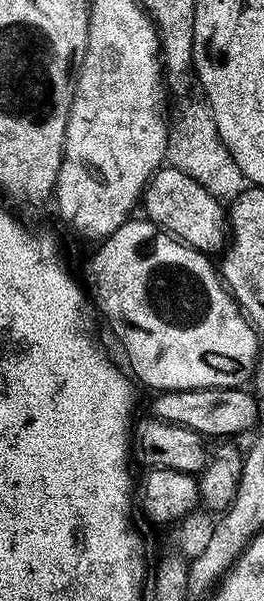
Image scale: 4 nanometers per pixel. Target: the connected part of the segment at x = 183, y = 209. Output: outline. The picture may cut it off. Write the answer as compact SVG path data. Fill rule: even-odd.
M162 167L153 174L143 194L144 216L154 225L160 225L178 241L184 241L192 249L199 249L206 255L224 250L227 245L227 213L222 202L207 191L191 175L172 167Z

